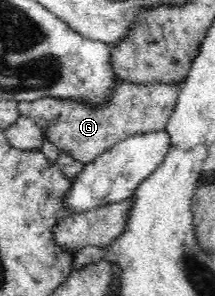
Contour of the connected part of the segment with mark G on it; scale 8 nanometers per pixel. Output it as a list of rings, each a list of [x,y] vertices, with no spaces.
[[[118,77],[109,99],[99,107],[90,107],[78,99],[56,97],[20,101],[17,105],[20,115],[32,118],[42,129],[44,138],[58,147],[58,152],[66,150],[74,159],[86,164],[125,138],[165,130],[172,118],[181,85],[158,81],[132,83]]]

